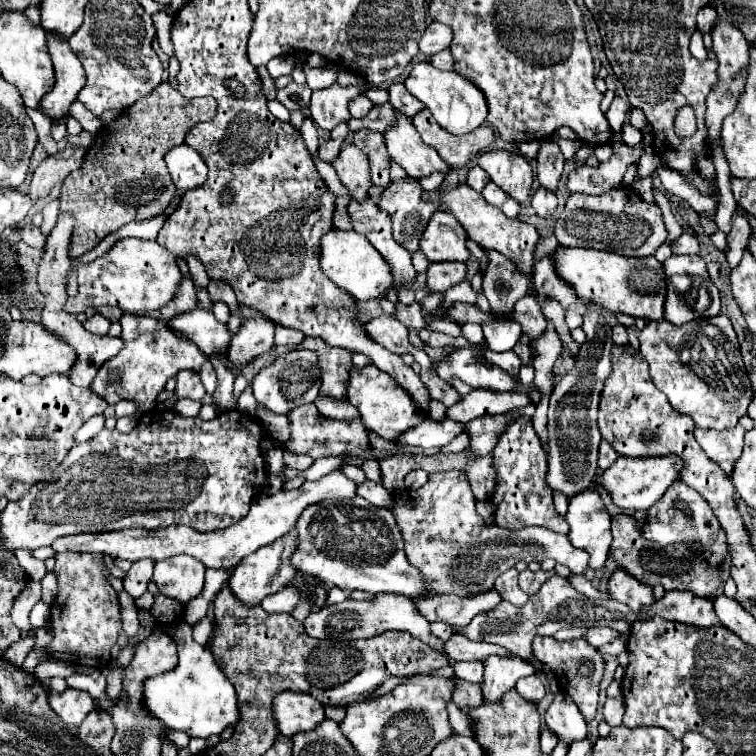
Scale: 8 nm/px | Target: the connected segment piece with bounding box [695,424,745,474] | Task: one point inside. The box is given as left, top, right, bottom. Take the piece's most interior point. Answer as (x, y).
(725, 447)

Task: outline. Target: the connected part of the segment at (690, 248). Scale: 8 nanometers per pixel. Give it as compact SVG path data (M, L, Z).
M683 232L677 240L673 240L671 250L673 254L699 254L699 242L693 234Z

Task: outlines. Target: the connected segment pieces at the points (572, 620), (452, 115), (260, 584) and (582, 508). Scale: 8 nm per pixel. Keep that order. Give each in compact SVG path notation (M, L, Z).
M553 576L549 582L541 586L537 594L529 598L529 602L521 608L509 604L503 600L495 610L489 614L479 614L477 618L471 620L471 624L463 630L463 634L469 640L481 640L481 642L493 642L509 652L517 654L519 658L529 660L533 656L531 652L531 642L535 636L553 636L559 628L591 628L591 626L609 626L613 630L619 630L621 634L629 634L633 622L637 622L641 614L631 612L625 604L617 600L591 600L583 594L579 594L565 578Z
M419 62L413 66L409 78L403 84L409 90L409 94L413 94L417 100L425 104L425 108L433 114L437 124L455 136L479 128L487 118L485 96L481 94L481 90L477 90L477 86L473 86L473 82L461 78L457 72L443 72L429 66L429 62Z
M289 530L285 536L277 538L275 542L265 544L257 552L245 556L229 578L229 588L233 596L237 596L237 600L243 602L245 606L253 608L253 606L259 606L265 596L279 592L285 584L289 584L297 576L297 570L289 562L289 558L293 556L293 550L297 550L297 532Z
M585 490L585 492L577 494L577 496L573 496L569 500L569 510L567 510L565 520L569 524L569 534L567 534L569 542L575 548L581 548L581 550L585 550L589 554L589 568L591 570L603 568L613 538L611 538L611 516L607 514L599 492L597 490Z

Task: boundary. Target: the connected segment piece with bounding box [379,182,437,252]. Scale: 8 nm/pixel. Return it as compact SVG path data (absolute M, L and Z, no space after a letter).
M393 182L381 194L379 208L387 210L391 216L395 242L409 252L417 252L421 234L437 208L423 202L419 192L407 192L407 186L397 186Z

